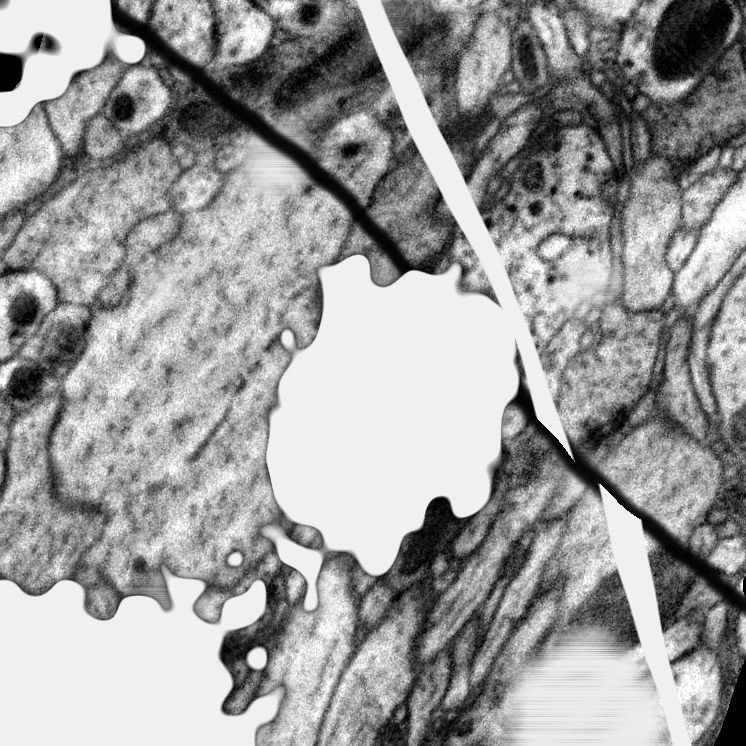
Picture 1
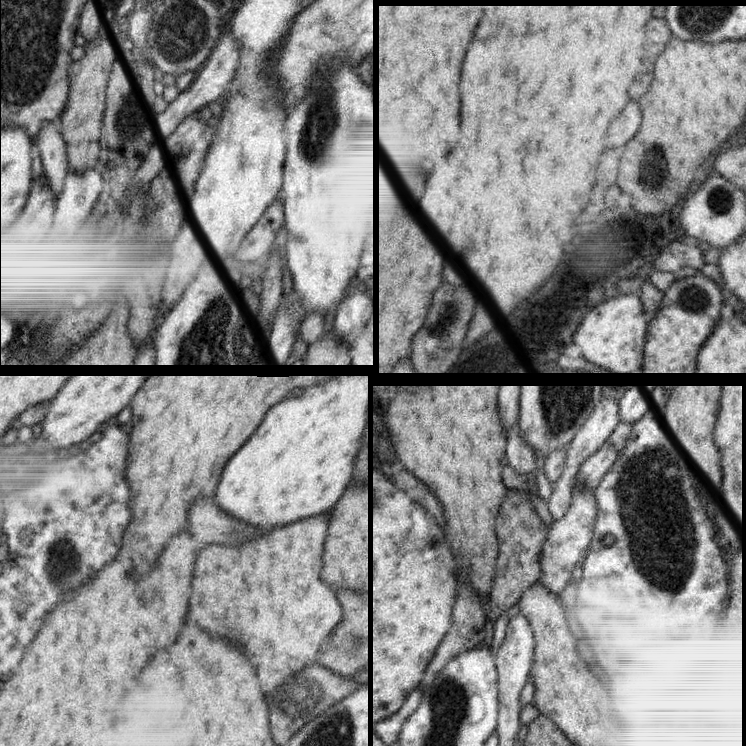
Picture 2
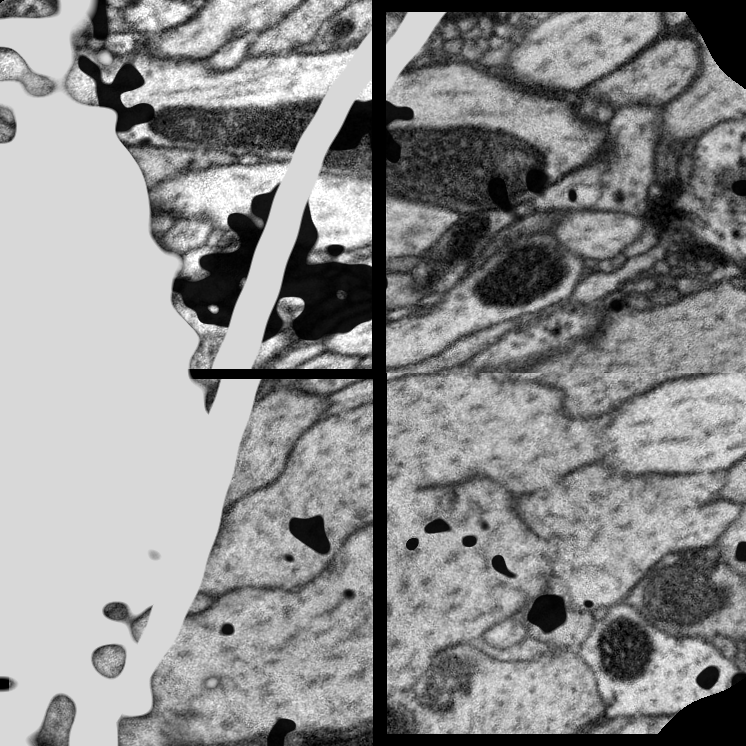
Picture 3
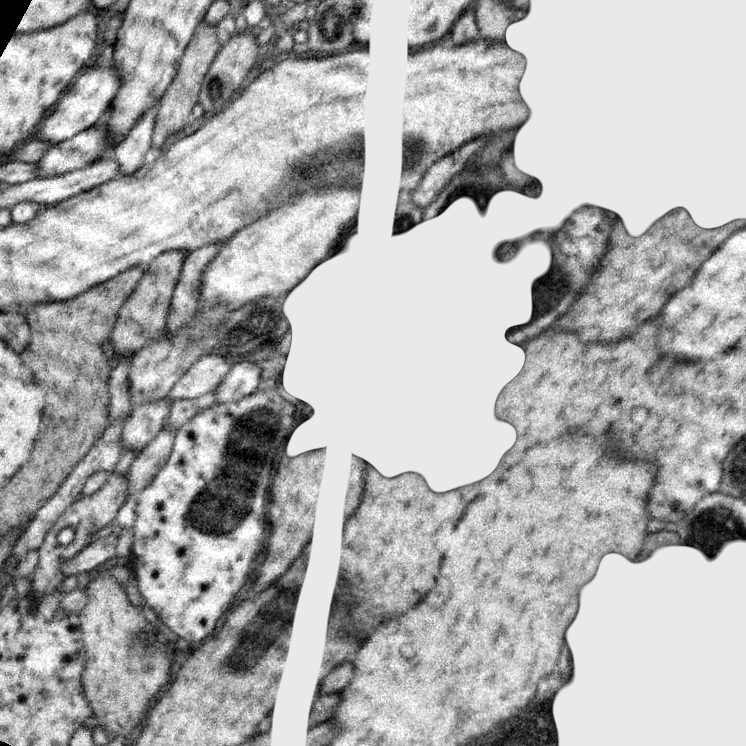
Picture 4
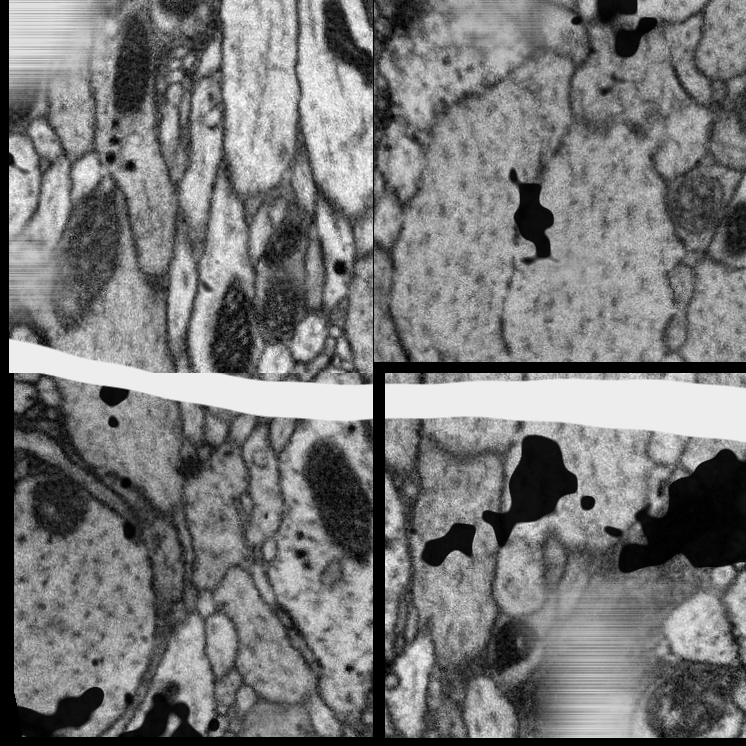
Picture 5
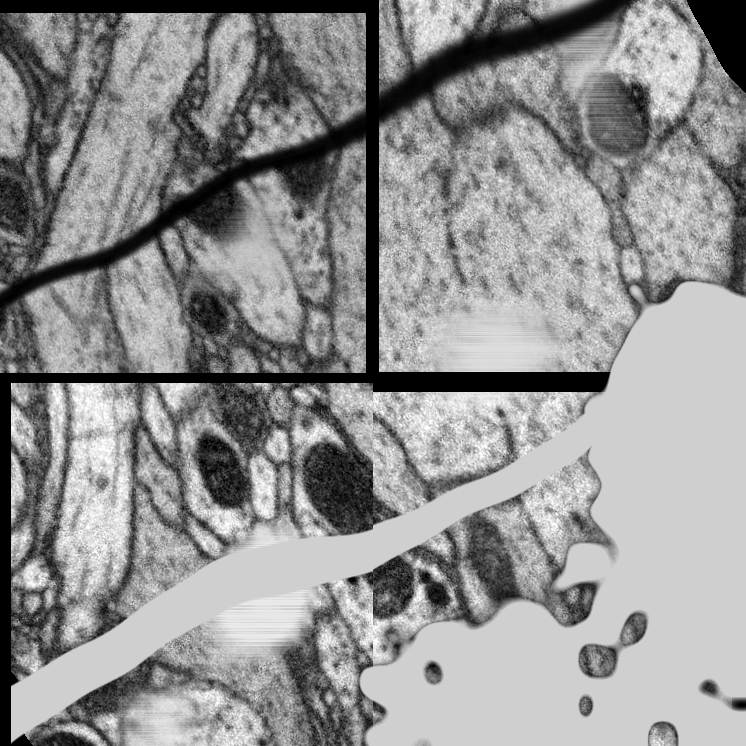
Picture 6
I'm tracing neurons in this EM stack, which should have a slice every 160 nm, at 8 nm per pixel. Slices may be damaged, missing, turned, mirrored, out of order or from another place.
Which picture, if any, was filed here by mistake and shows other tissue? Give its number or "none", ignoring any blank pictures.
none

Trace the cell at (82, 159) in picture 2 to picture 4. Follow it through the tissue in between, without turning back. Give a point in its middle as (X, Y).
(172, 115)

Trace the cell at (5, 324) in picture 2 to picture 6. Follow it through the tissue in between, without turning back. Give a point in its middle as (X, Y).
(36, 575)

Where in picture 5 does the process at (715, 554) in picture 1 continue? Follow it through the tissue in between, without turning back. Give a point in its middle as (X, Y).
(20, 397)

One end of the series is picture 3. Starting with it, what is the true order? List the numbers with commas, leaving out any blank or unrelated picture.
3, 4, 6, 2, 5, 1

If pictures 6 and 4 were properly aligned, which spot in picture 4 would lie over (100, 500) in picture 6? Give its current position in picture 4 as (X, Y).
(128, 219)

